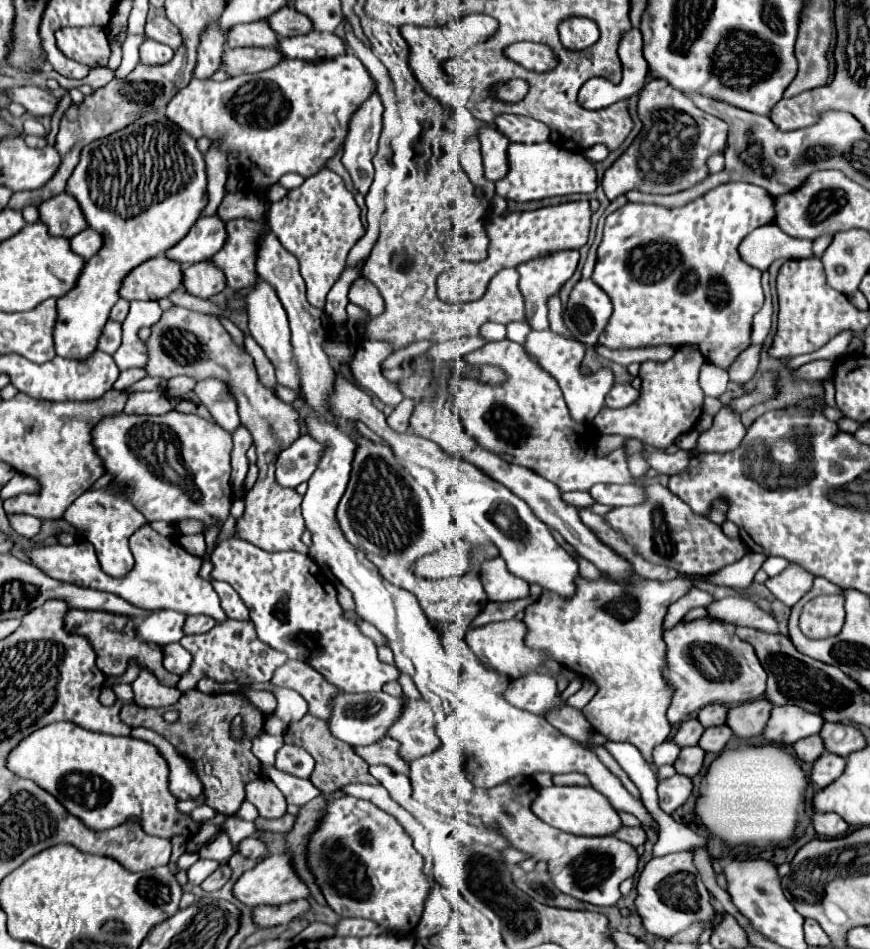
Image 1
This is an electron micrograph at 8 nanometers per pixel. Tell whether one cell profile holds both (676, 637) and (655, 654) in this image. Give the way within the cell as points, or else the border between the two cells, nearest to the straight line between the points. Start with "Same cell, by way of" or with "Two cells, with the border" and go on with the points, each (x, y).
Two cells, with the border (665, 630), (663, 640), (667, 645), (666, 676), (675, 689), (670, 708), (667, 712), (667, 718), (672, 724)

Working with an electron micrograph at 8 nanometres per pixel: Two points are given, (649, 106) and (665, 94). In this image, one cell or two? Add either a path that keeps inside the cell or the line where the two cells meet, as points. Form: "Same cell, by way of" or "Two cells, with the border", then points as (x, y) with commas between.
Same cell, by way of (657, 103)

